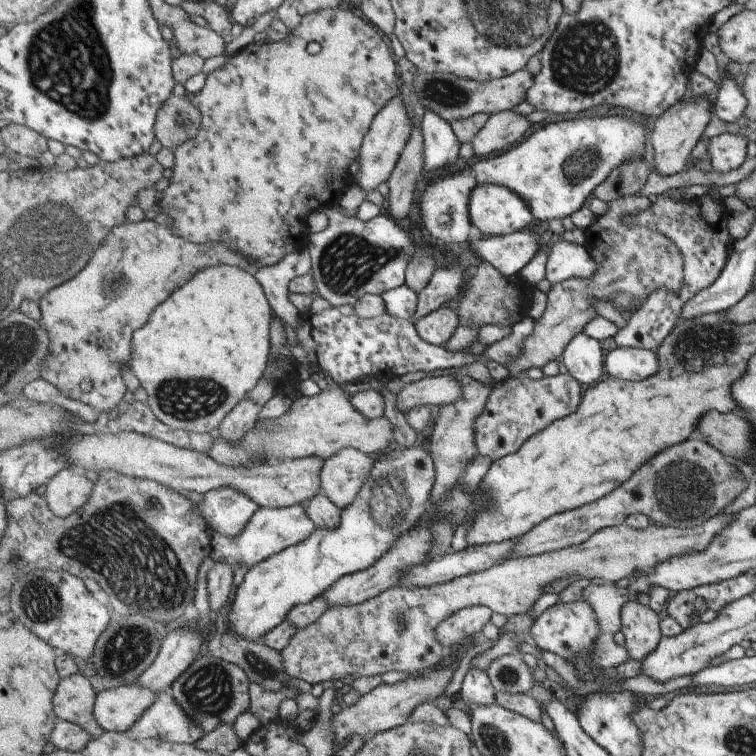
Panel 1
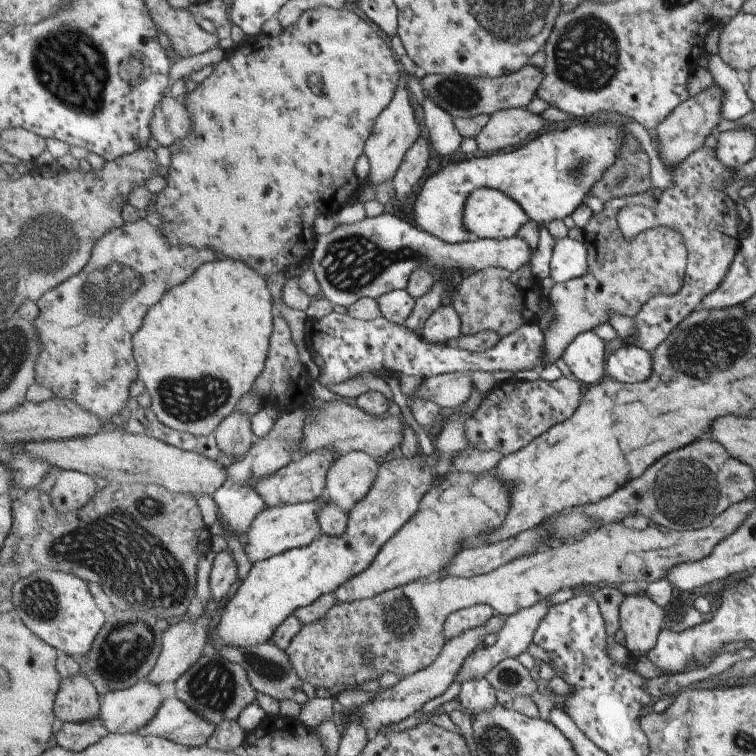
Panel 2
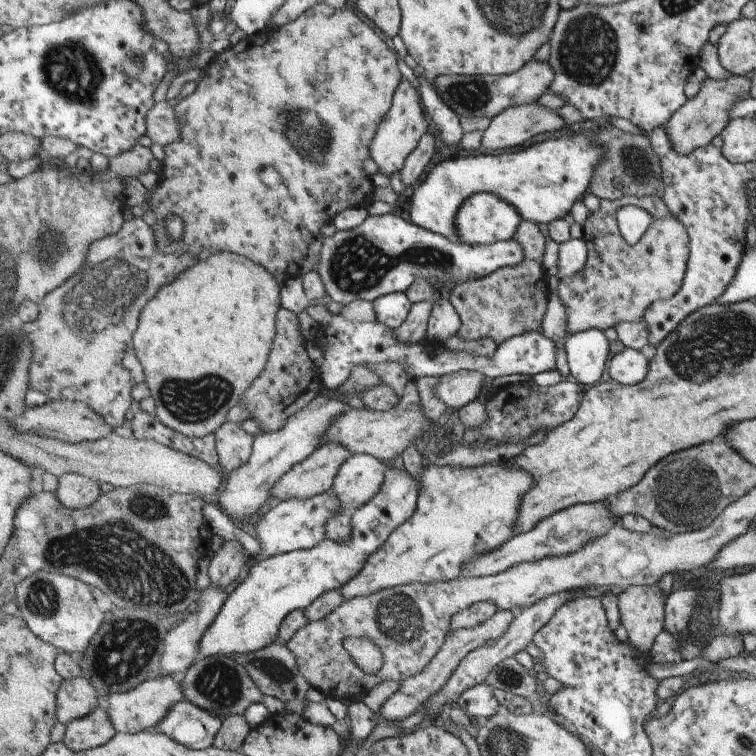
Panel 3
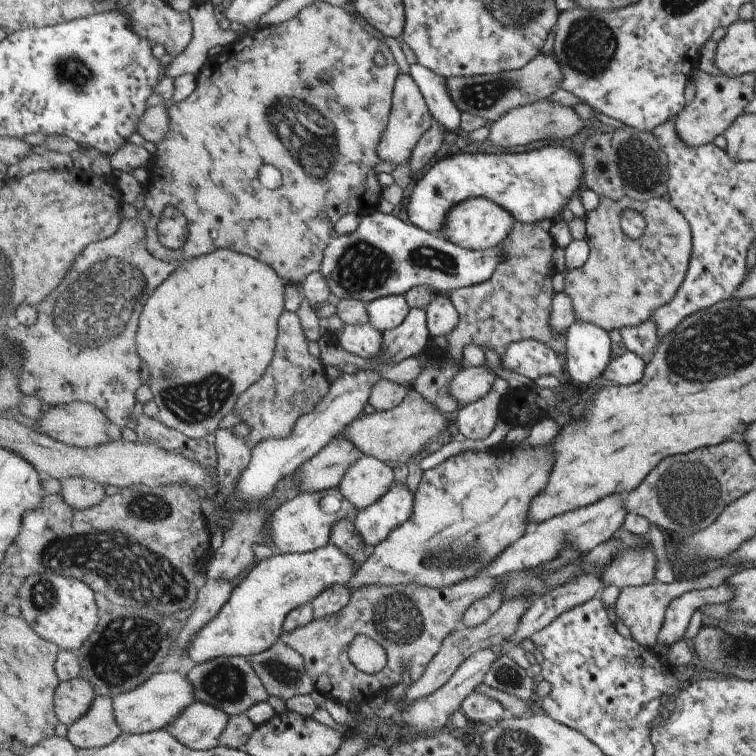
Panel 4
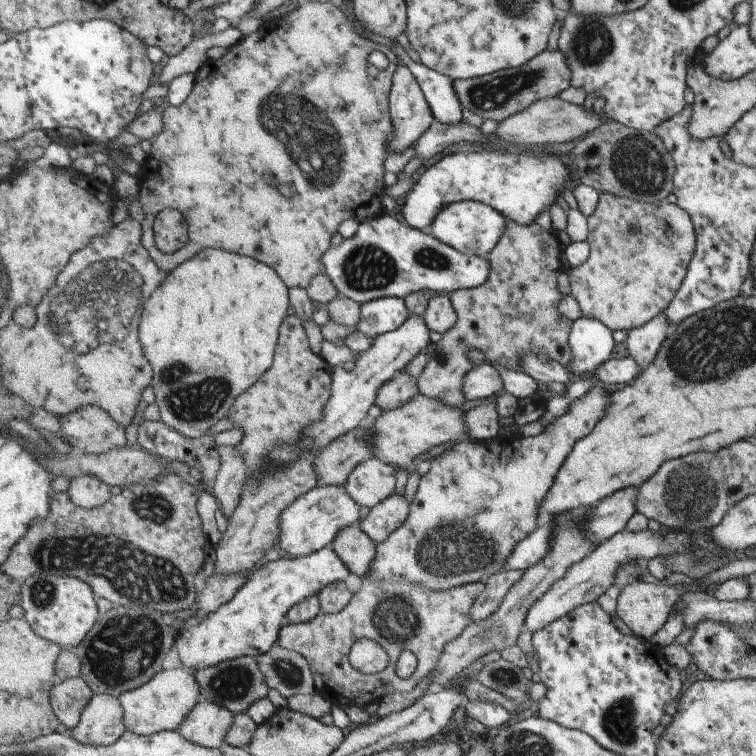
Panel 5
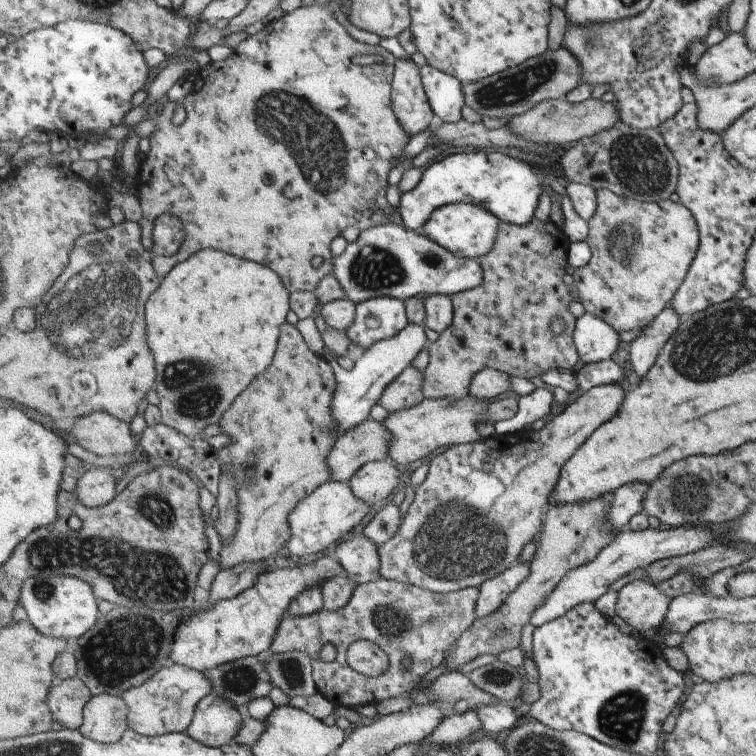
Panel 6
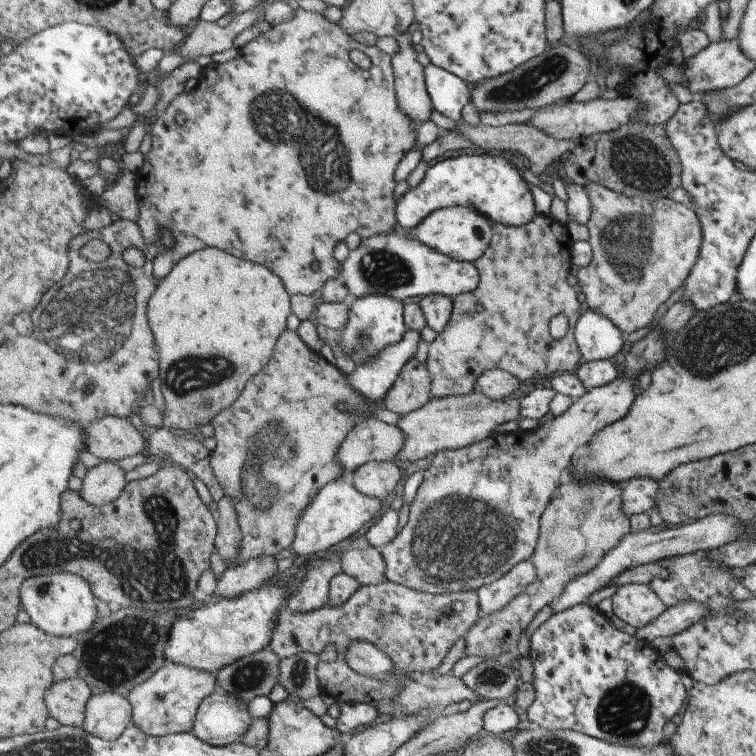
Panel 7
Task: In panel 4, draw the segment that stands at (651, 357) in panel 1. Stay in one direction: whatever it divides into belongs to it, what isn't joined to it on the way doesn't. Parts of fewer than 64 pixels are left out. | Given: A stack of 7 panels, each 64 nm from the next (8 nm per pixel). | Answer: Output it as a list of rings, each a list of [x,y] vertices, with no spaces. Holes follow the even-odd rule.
[[[627,351],[623,356],[616,357],[601,376],[615,382],[617,385],[635,384],[643,378],[646,370],[644,358]]]

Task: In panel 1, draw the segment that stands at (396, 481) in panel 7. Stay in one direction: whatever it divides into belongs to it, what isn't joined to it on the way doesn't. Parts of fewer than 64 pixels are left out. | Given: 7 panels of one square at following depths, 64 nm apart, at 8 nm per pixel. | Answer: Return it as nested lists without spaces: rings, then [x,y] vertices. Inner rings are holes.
[[[347,448],[324,462],[320,475],[322,494],[342,510],[361,493],[371,470],[373,458],[355,448]]]

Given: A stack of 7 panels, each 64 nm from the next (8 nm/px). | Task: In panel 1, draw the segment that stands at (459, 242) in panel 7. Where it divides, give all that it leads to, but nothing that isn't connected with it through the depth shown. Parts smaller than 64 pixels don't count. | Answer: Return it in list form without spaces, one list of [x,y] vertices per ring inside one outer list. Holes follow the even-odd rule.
[[[480,185],[470,201],[470,222],[473,232],[483,236],[500,236],[517,233],[529,228],[535,220],[528,203],[517,192],[504,185]]]

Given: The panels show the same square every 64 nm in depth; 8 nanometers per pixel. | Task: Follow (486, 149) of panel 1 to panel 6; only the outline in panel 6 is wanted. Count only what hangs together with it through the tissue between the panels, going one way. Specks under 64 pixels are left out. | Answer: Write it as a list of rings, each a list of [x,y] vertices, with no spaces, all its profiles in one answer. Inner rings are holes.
[[[590,98],[580,103],[571,103],[565,99],[546,100],[537,104],[529,112],[512,117],[508,124],[515,134],[527,140],[535,140],[539,144],[561,145],[595,136],[604,130],[616,127],[619,122],[621,122],[621,114],[613,101]]]

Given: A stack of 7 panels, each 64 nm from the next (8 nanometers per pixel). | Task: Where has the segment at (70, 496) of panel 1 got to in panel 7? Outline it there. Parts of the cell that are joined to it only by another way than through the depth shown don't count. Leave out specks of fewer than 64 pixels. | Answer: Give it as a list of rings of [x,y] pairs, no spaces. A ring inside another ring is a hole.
[[[103,460],[103,463],[87,470],[79,491],[87,502],[95,506],[105,506],[115,502],[127,488],[126,472],[117,462]]]

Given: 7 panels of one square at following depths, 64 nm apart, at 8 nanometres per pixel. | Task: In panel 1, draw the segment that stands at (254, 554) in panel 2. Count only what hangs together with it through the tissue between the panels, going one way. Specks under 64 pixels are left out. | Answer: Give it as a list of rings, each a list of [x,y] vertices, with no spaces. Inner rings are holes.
[[[294,505],[279,509],[260,507],[239,535],[225,536],[218,531],[212,532],[212,560],[233,568],[251,569],[288,547],[304,542],[316,529],[314,520],[306,514],[306,506]]]

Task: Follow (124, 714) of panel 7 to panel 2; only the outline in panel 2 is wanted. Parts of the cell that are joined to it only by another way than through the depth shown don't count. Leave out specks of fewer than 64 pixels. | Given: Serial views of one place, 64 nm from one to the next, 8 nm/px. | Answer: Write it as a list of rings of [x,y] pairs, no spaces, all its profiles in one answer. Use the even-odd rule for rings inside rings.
[[[99,717],[89,722],[66,722],[56,732],[55,738],[57,744],[67,750],[82,751],[101,742],[109,733]]]

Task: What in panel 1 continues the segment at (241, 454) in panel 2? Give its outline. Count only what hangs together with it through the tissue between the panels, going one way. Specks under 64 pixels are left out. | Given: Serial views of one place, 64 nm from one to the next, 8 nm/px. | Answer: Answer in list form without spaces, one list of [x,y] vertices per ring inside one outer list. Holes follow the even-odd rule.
[[[243,400],[219,428],[221,436],[227,441],[237,442],[250,432],[260,420],[261,406],[253,400]]]

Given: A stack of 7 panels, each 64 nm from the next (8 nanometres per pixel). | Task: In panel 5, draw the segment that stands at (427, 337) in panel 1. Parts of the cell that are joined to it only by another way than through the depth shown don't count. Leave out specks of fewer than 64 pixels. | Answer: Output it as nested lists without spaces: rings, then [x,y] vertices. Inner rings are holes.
[[[433,294],[427,311],[424,313],[426,324],[433,332],[442,336],[450,332],[458,322],[458,315],[449,295]]]

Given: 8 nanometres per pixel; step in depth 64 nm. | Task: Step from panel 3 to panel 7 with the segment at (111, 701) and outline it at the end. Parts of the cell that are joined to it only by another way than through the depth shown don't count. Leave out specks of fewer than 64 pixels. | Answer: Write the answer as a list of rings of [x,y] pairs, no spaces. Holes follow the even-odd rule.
[[[169,662],[157,674],[133,689],[128,698],[134,706],[133,724],[153,736],[191,733],[199,706],[219,688],[219,676],[209,670]]]

